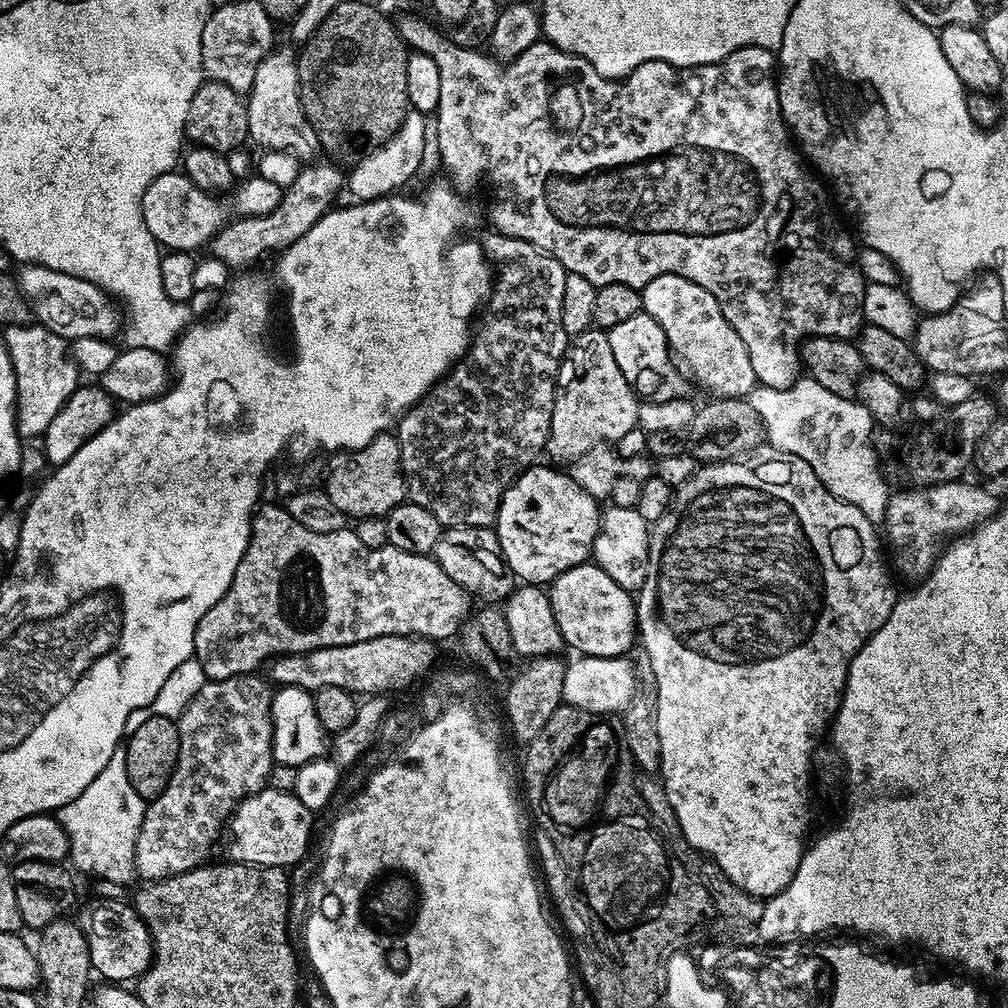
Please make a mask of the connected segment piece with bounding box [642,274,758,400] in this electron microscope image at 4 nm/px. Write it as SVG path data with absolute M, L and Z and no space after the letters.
M662 274L642 289L642 295L643 311L648 312L650 318L658 322L658 326L662 326L669 349L679 357L682 364L684 359L683 367L690 373L691 379L695 383L697 380L706 391L712 392L708 394L735 400L747 397L757 386L754 366L750 366L750 354L742 338L738 338L734 326L726 322L720 304L714 294L710 294L710 290L681 276Z

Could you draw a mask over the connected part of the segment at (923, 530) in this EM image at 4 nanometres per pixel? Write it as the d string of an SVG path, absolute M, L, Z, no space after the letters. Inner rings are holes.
M964 483L912 486L908 488L909 492L900 492L897 496L896 493L889 495L882 532L886 537L887 547L888 544L892 547L890 560L894 568L896 563L895 571L900 571L906 579L912 580L911 582L923 581L932 571L945 543L944 536L959 538L996 515L998 499L996 500L995 494L979 488L976 484Z

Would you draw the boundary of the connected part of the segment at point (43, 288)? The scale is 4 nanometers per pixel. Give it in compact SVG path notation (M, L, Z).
M37 264L23 265L19 270L16 281L20 292L31 304L33 317L41 327L70 342L82 337L107 339L119 331L117 305L100 287L86 279L74 278Z

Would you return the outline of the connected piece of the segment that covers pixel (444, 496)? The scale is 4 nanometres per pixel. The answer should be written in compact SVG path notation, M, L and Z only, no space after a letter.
M489 231L488 237L483 237L482 247L494 269L494 283L492 295L486 301L483 309L484 321L479 321L474 335L468 345L467 352L462 359L453 364L448 375L439 380L422 399L405 412L398 421L394 435L400 442L400 467L403 469L406 481L406 496L411 503L425 507L443 526L463 526L466 528L492 528L496 522L496 511L500 505L504 491L512 485L517 476L523 474L527 468L533 467L534 462L548 446L550 422L556 401L556 375L560 372L560 361L564 359L569 347L570 337L562 326L562 290L566 286L568 273L558 261L548 256L530 242L522 242L513 236L502 236L499 232Z

